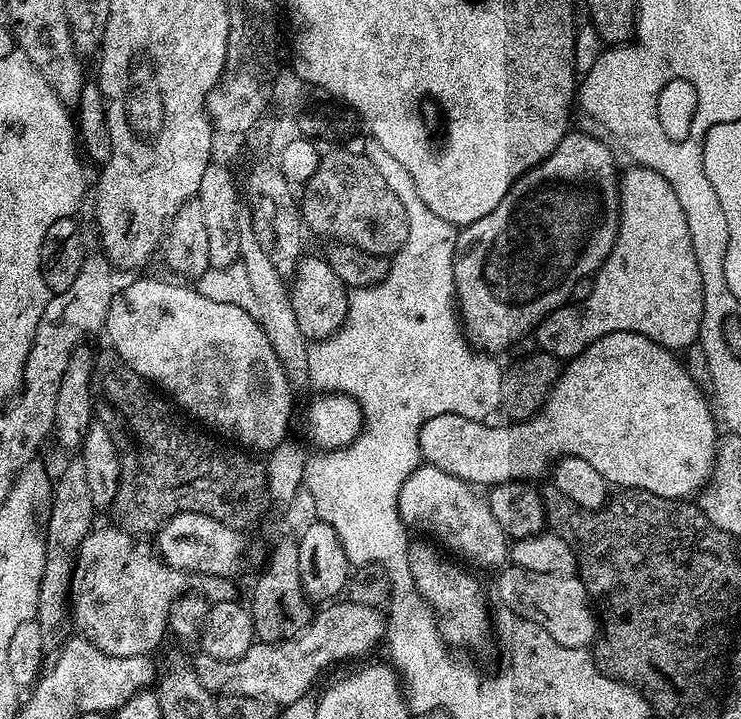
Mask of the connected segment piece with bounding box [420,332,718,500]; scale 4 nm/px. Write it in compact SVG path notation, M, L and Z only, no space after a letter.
M633 332L606 334L606 338L598 338L598 342L586 346L586 350L582 350L582 354L572 357L571 360L561 367L560 376L556 379L556 385L553 386L550 394L544 399L544 405L529 420L492 424L493 422L481 422L479 420L471 420L470 418L462 418L458 414L438 414L434 418L427 420L420 427L420 454L423 463L432 464L435 468L442 470L446 474L454 474L454 478L465 480L467 484L473 486L481 486L480 484L491 486L501 484L507 480L535 481L535 476L542 475L544 471L545 475L560 457L573 456L574 458L582 458L582 462L590 462L590 466L594 466L594 470L598 470L598 474L602 474L604 481L612 486L617 484L617 489L631 490L637 488L643 492L658 494L662 498L688 500L695 497L707 485L708 481L712 479L712 467L716 461L716 446L718 443L718 435L716 436L718 420L714 415L713 409L710 407L710 400L706 392L706 397L704 397L703 390L692 381L691 374L684 369L683 362L676 356L679 355L673 349L663 348L661 344L646 338L642 334L634 334Z

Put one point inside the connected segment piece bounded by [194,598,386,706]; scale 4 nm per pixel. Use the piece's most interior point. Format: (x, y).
(283, 672)

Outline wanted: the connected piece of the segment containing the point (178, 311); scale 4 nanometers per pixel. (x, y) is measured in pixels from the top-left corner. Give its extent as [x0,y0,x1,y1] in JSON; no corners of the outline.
[103,280,288,454]

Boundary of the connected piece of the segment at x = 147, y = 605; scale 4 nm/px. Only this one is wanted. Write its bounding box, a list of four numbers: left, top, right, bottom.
[68,526,190,658]

